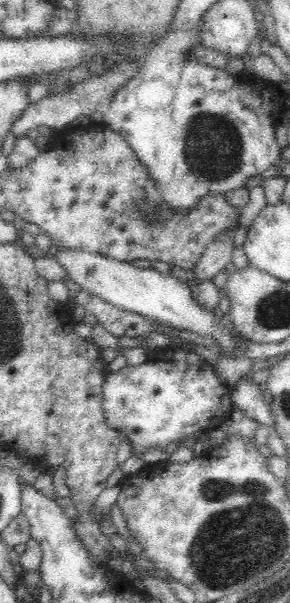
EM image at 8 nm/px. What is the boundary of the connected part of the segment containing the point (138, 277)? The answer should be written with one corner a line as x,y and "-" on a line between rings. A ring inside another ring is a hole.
60,248
53,253
65,273
72,281
78,283
82,290
97,295
119,309
148,317
154,323
172,325
179,330
192,331
202,337
209,337
213,339
214,347
219,348
222,357
245,357
250,341
227,330
221,321
217,321
213,312
204,310
192,297
188,284
178,280
171,273
166,275
154,268
132,267
128,261
113,260
108,256
92,254
88,250
78,250
78,248
75,250

